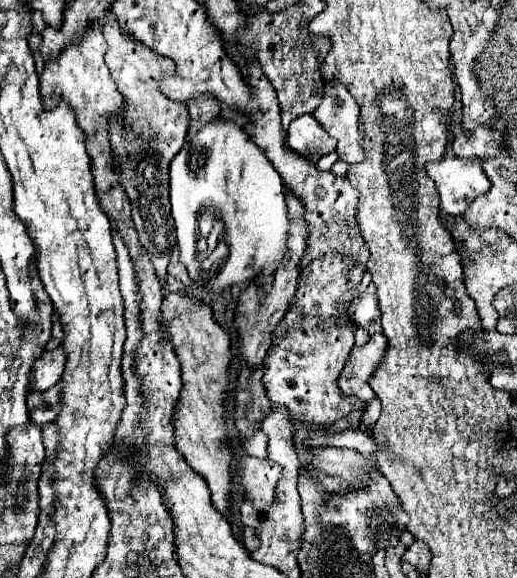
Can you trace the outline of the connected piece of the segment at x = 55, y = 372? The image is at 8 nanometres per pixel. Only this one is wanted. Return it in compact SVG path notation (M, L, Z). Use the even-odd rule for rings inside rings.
M61 348L43 352L31 366L31 390L47 390L59 382L65 364L65 354Z

